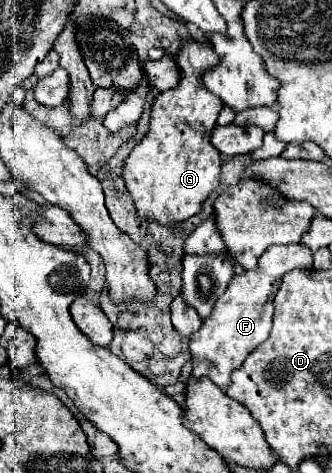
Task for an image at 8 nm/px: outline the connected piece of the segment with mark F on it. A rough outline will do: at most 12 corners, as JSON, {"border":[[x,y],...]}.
{"border":[[273,245],[231,279],[191,335],[193,377],[227,387],[269,337],[281,277],[313,269]]}

